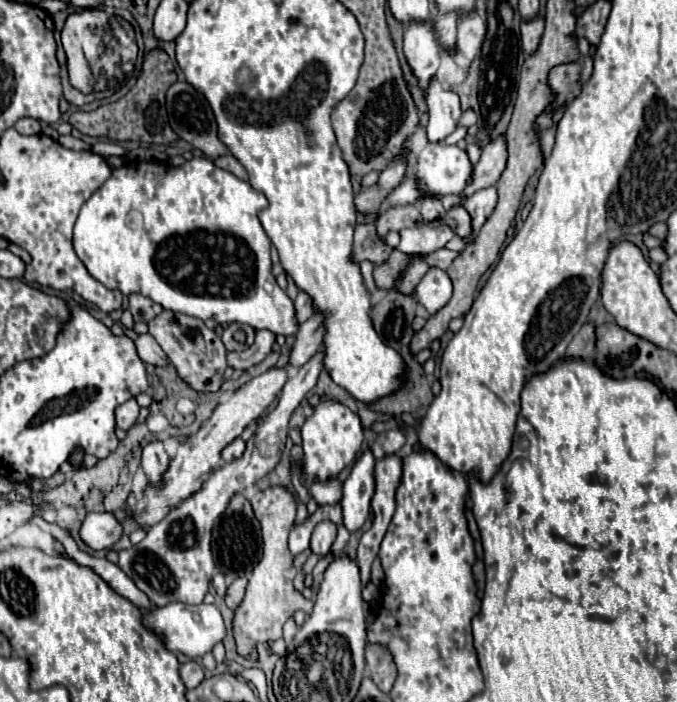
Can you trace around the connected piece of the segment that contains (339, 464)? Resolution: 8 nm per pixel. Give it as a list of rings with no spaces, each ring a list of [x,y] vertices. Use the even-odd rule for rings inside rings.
[[[322,397],[322,403],[314,407],[314,413],[306,419],[302,427],[302,447],[304,447],[304,465],[302,465],[302,483],[310,485],[314,479],[330,479],[336,477],[346,465],[352,465],[360,445],[362,445],[364,433],[360,419],[354,411],[350,411],[346,405],[332,401],[328,397]]]

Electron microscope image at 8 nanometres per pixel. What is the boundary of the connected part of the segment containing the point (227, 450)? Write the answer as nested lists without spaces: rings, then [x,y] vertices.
[[[236,437],[232,443],[228,443],[228,445],[222,449],[224,461],[232,461],[234,457],[240,457],[240,455],[244,453],[244,447],[246,447],[246,443],[244,443],[240,437]]]

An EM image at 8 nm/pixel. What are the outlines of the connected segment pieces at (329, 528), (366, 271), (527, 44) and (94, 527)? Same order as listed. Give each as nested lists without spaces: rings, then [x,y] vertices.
[[[322,521],[314,527],[312,539],[310,539],[310,549],[316,555],[326,555],[336,539],[336,525],[332,521]]]
[[[367,260],[360,262],[359,265],[360,265],[361,273],[368,291],[370,293],[374,293],[375,291],[377,291],[377,287],[372,275],[374,265]]]
[[[536,15],[530,21],[522,21],[522,45],[524,45],[524,53],[534,53],[534,49],[538,47],[542,29],[544,29],[544,17],[542,15]]]
[[[92,511],[82,523],[80,537],[92,549],[108,549],[122,537],[122,531],[122,523],[116,519],[114,513]]]

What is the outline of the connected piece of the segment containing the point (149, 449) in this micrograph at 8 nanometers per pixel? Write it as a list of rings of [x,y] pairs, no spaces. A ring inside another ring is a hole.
[[[160,441],[148,443],[142,451],[142,471],[146,473],[146,479],[152,487],[162,487],[162,475],[166,473],[170,465],[170,459],[164,451],[164,445]]]

